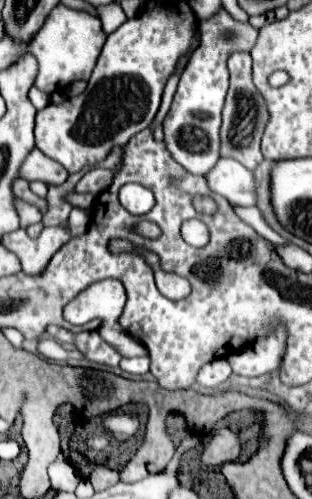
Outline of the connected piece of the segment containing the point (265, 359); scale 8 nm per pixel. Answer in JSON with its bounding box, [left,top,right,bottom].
[229,326,285,376]

